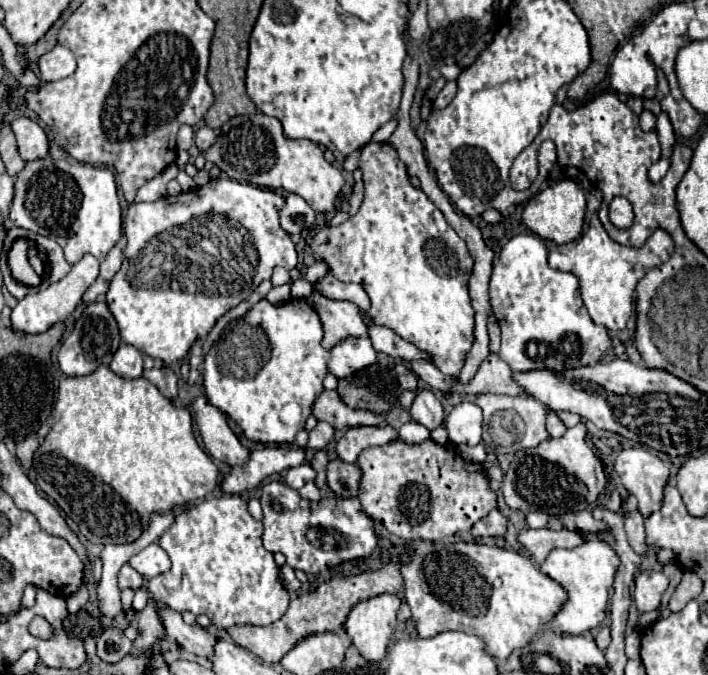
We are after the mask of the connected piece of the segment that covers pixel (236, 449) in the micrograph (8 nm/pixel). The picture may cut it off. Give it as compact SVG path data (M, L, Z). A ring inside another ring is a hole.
M197 396L193 400L193 414L203 444L213 458L223 460L231 466L247 462L249 450L239 442L239 438L229 428L225 414L211 406L205 396Z

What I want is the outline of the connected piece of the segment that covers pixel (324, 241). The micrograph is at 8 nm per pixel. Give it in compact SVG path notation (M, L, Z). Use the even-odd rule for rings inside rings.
M387 142L385 144L367 144L363 150L357 150L353 152L345 164L343 164L347 170L353 170L355 166L361 166L363 170L363 202L361 202L361 208L357 210L357 214L353 218L349 218L347 222L339 224L339 226L323 226L315 232L313 240L311 240L311 254L313 258L321 258L327 266L329 266L329 272L343 280L343 282L357 282L365 288L365 292L369 294L371 298L371 308L367 310L367 314L363 316L367 322L375 322L377 326L385 326L385 328L391 328L399 338L415 344L419 350L425 350L429 352L433 358L435 358L435 366L447 374L447 376L459 376L461 368L463 368L463 362L465 362L465 356L473 344L473 328L475 328L475 320L473 320L473 308L471 308L471 300L469 300L469 288L467 288L467 282L469 282L469 276L471 276L471 268L473 268L473 258L467 250L467 244L463 238L457 236L457 232L447 224L445 216L441 214L439 208L435 208L435 204L431 204L431 200L427 200L425 192L421 188L415 188L411 182L409 182L409 176L407 176L407 170L405 170L405 164L401 162L397 150L393 146L389 146Z

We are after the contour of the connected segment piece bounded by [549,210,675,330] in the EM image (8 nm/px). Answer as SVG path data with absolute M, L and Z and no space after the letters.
M597 210L587 222L585 232L567 244L561 244L549 252L549 266L555 270L571 272L579 278L579 290L585 308L595 324L601 324L609 330L623 330L633 312L633 294L637 282L645 276L647 270L667 261L674 252L675 244L669 232L657 228L643 246L627 248L609 238L605 228L597 218Z

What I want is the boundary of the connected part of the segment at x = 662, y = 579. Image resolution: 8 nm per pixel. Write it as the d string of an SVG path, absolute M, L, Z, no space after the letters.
M655 570L641 572L635 578L635 594L633 594L633 602L639 614L657 610L661 602L661 594L665 592L667 586L669 586L669 578L663 572L655 572Z

